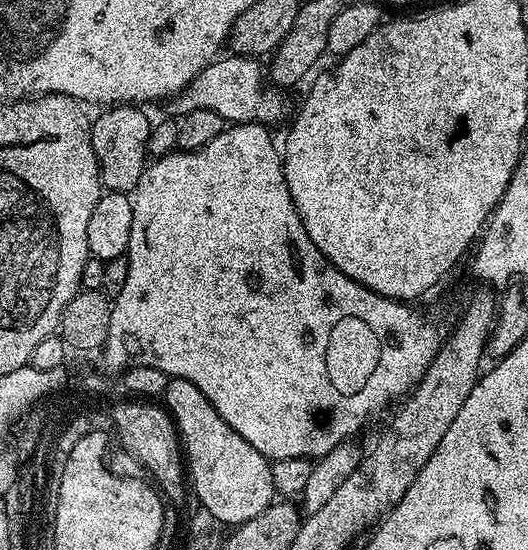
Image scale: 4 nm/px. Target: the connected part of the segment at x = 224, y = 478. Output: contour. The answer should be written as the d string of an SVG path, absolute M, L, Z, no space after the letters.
M169 379L162 397L163 407L172 417L176 431L182 445L183 455L186 457L186 466L190 475L190 488L196 491L195 499L202 506L206 506L211 514L221 518L226 526L239 526L250 522L250 518L258 518L262 510L266 510L274 502L277 495L276 487L272 481L272 466L268 457L264 456L246 438L239 436L226 421L214 410L214 406L189 380Z

